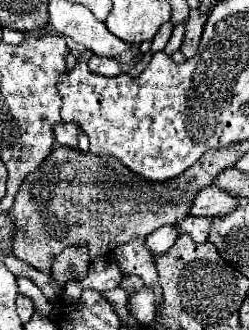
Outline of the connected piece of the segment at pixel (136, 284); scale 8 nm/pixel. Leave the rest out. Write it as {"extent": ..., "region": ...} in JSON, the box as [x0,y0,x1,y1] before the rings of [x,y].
{"extent":[119,275,143,295],"region":[[[127,275],[123,281],[121,281],[121,285],[119,285],[127,295],[133,295],[133,293],[137,293],[139,289],[143,289],[143,281],[141,281],[141,277],[133,277],[133,275]]]}

